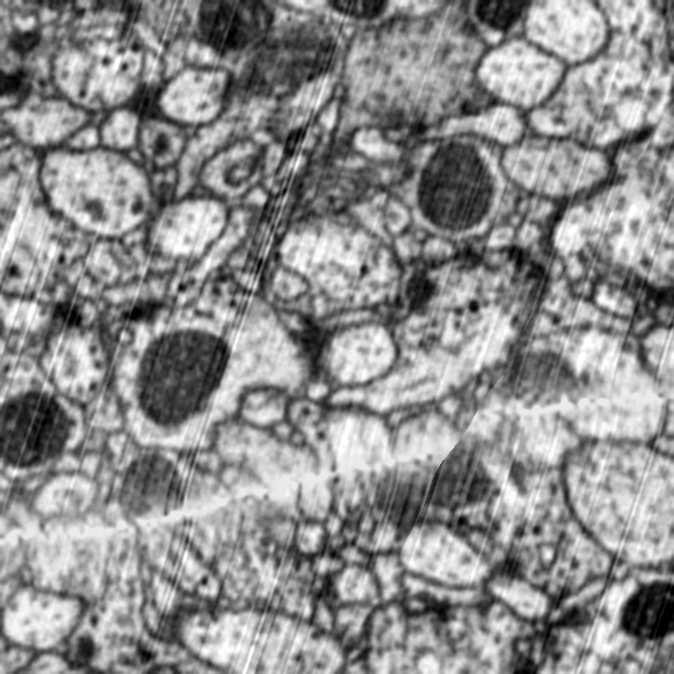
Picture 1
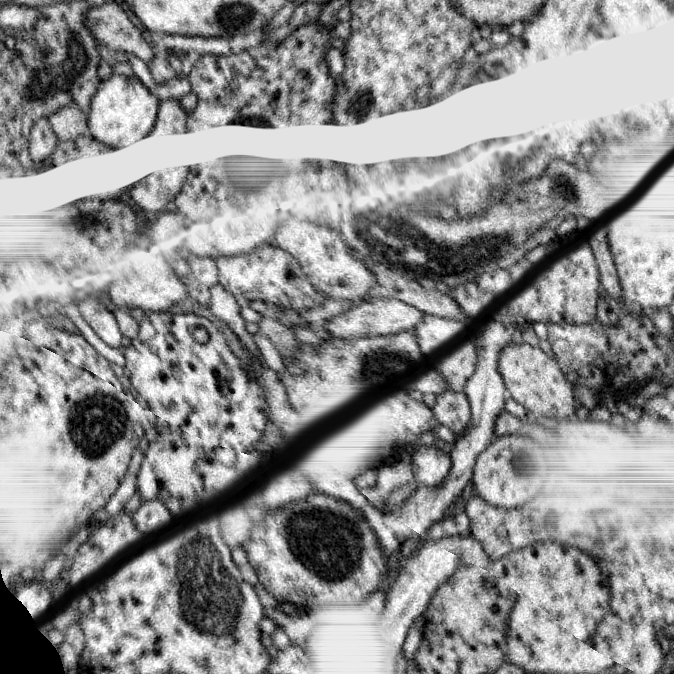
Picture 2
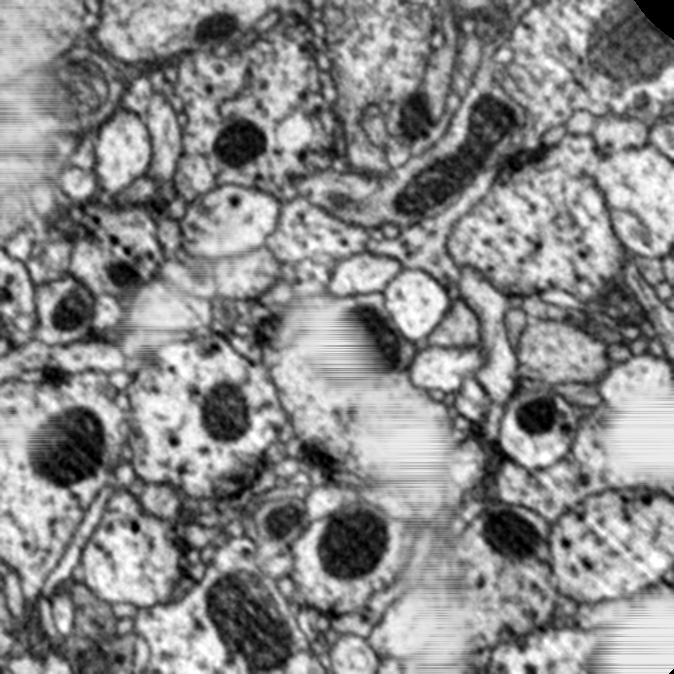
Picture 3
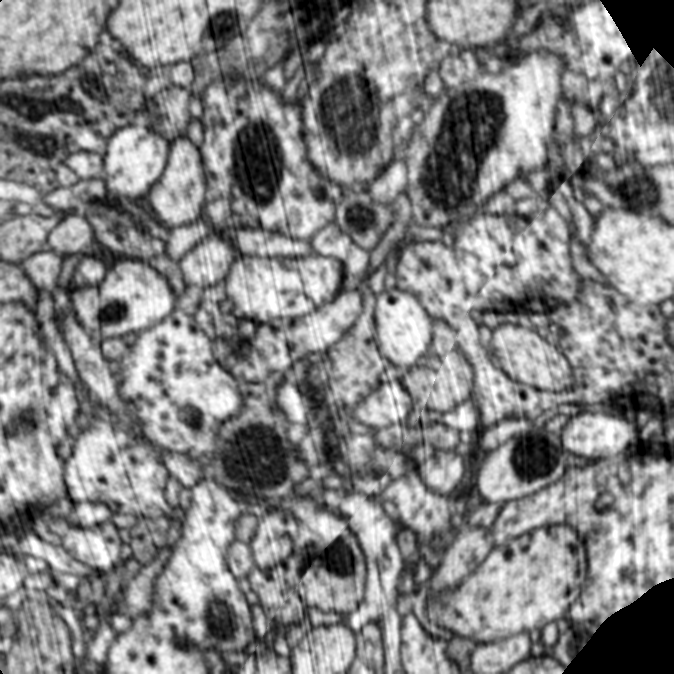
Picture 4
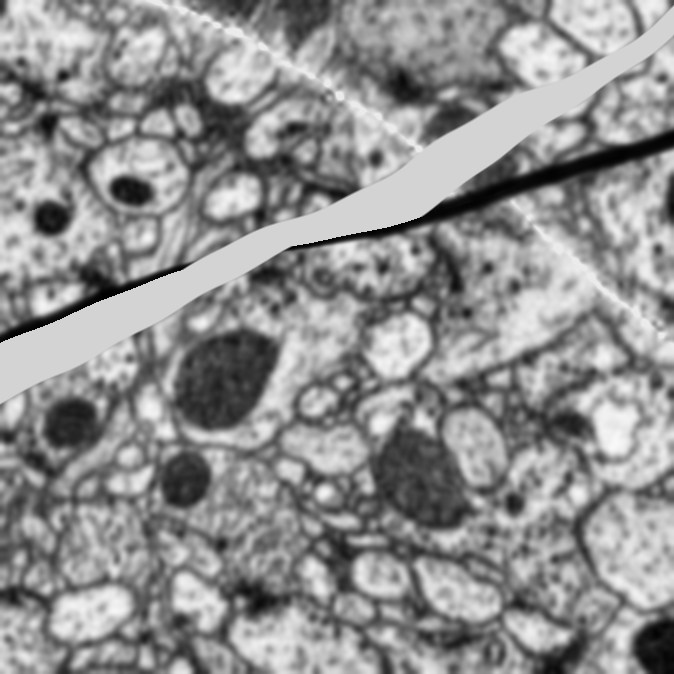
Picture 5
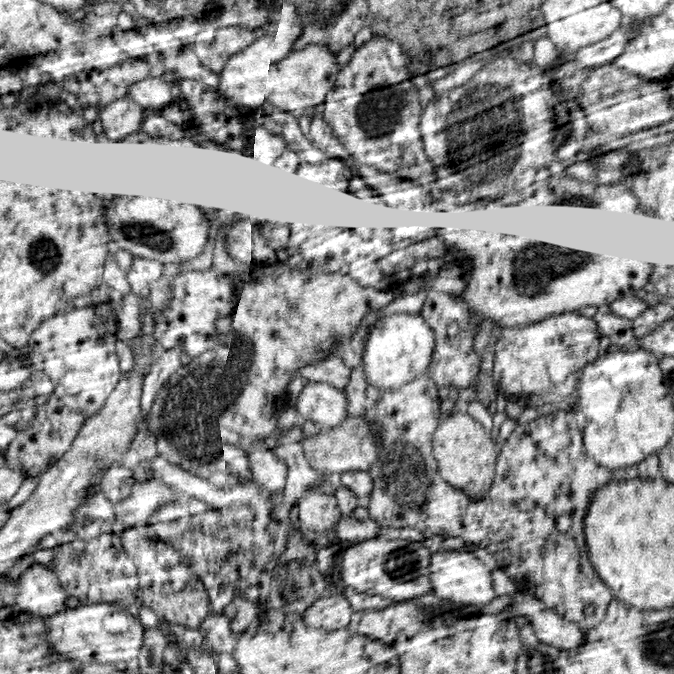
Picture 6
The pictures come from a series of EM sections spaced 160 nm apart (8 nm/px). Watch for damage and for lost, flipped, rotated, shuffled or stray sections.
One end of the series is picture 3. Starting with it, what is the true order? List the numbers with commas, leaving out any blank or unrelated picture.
3, 2, 4, 6, 5, 1

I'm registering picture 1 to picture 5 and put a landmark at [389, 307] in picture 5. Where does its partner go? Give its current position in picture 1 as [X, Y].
[355, 323]

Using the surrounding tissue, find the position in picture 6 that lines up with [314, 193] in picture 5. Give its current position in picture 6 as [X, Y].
[315, 157]

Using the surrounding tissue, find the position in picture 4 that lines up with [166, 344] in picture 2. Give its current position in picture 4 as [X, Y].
[158, 355]

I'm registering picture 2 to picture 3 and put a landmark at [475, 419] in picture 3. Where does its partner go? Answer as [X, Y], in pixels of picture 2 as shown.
[463, 429]

